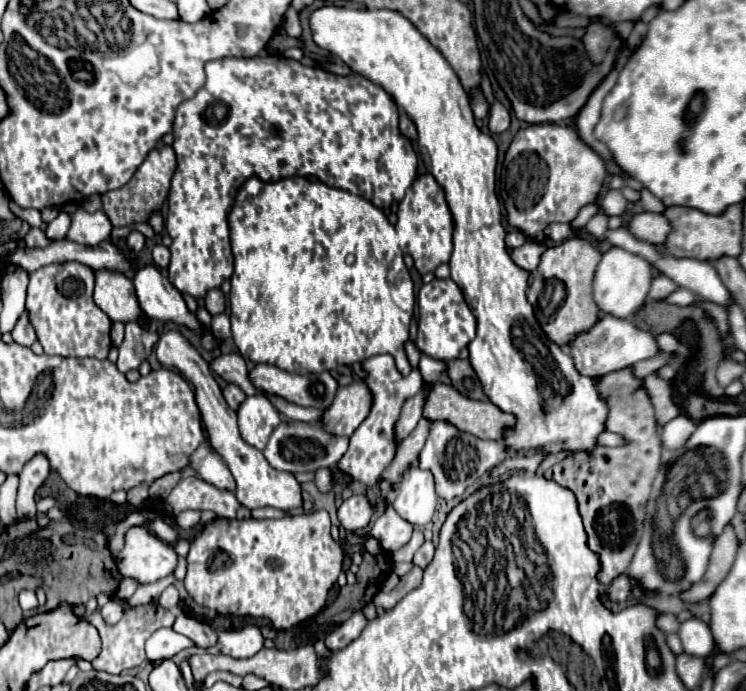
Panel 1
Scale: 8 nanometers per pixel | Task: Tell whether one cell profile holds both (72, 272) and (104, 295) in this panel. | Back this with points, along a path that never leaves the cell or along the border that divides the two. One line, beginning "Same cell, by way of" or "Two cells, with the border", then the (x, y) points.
Two cells, with the border (95, 271), (95, 288), (93, 299), (95, 300), (95, 303), (109, 316), (109, 319), (111, 319), (112, 322)

